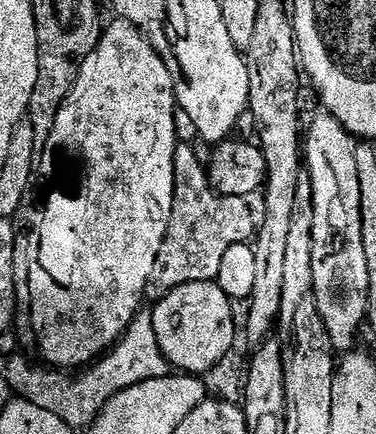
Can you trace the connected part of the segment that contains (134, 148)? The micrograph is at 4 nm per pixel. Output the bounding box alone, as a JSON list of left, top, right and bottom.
[29,18,180,370]

